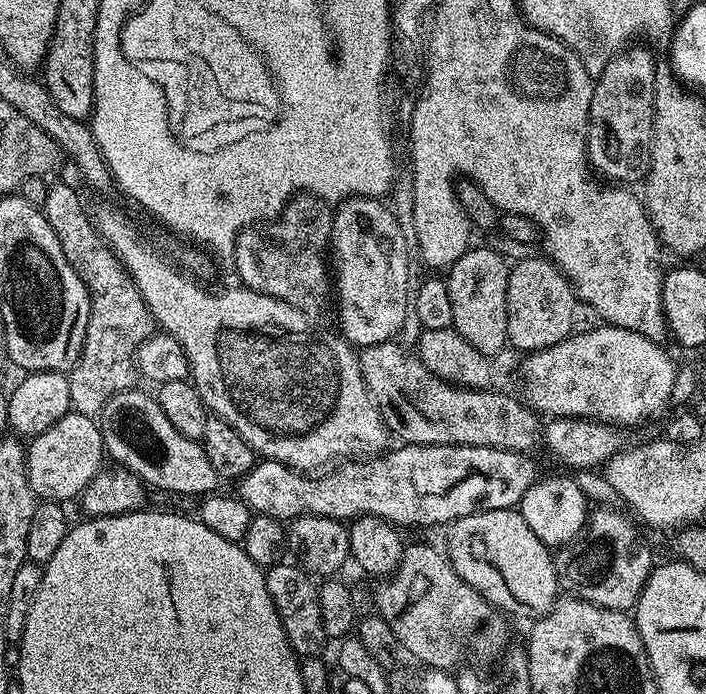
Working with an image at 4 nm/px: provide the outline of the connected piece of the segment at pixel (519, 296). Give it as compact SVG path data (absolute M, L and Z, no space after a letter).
M528 256L525 260L518 261L517 264L513 263L508 273L508 289L506 290L508 344L516 347L520 354L541 352L562 342L567 336L573 335L572 323L576 320L576 308L578 309L576 292L572 289L571 282L551 260L537 256Z

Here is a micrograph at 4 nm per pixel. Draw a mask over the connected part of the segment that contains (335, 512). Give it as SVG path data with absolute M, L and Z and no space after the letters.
M411 444L408 452L392 450L381 458L372 458L367 462L344 462L333 467L327 474L320 475L297 472L295 468L287 468L285 464L277 460L261 459L252 465L252 469L245 476L240 477L238 495L240 500L246 502L248 509L255 515L269 516L281 522L287 522L299 516L321 516L322 518L334 518L345 522L351 522L358 516L380 516L393 526L401 526L400 524L405 524L408 528L420 528L423 524L444 524L443 526L448 526L459 520L460 517L469 516L475 512L489 512L503 508L515 509L519 505L520 499L526 494L526 490L530 490L538 479L536 464L531 460L532 458L527 452L511 452L505 448L487 448L486 446L470 446L469 444Z

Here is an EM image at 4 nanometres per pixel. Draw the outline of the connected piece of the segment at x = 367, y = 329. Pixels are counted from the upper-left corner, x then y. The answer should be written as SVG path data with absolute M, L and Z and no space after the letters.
M349 196L348 199L335 205L332 214L330 264L334 269L334 288L338 296L340 292L338 332L357 349L389 343L410 316L410 284L408 288L410 245L404 241L402 226L396 220L393 209L384 203L383 199L371 196Z

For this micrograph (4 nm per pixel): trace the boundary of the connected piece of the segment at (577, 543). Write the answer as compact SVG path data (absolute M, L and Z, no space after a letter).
M596 506L588 513L588 519L581 535L575 537L572 543L563 545L555 553L556 575L559 583L569 588L573 597L609 608L615 612L628 612L635 609L638 598L648 581L648 575L653 570L652 548L640 537L640 532L619 512L616 506Z

